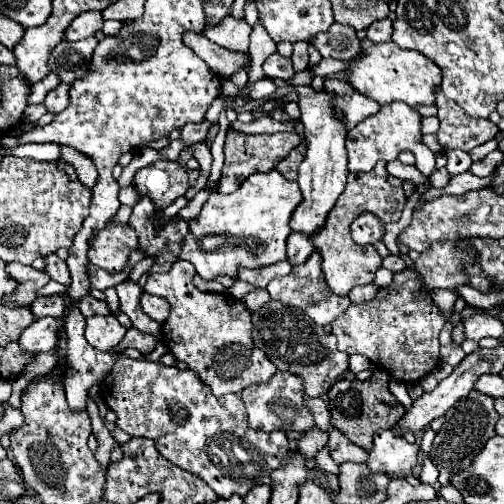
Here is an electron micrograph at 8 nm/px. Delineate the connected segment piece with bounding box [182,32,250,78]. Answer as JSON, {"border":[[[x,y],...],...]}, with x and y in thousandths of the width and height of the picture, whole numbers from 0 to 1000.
{"border":[[[365,63],[361,83],[377,91],[377,99],[385,99],[385,107],[393,107],[437,155],[452,155],[460,143],[476,139],[488,123],[496,123],[492,107],[448,99],[393,63]]]}

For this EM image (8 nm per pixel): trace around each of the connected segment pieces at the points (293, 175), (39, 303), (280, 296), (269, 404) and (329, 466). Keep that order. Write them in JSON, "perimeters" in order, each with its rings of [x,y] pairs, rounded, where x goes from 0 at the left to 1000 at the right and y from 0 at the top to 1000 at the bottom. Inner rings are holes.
{"perimeters":[[[[599,274],[599,286],[591,294],[583,294],[552,329],[548,337],[560,341],[560,349],[567,349],[567,357],[587,357],[591,353],[591,325],[599,321],[599,310],[607,306],[607,286]]],[[[115,583],[111,587],[75,587],[60,615],[67,619],[67,635],[91,631],[91,627],[119,631],[119,627],[127,627],[127,595]]],[[[619,500],[615,512],[595,524],[595,528],[583,528],[579,540],[563,552],[548,552],[532,563],[532,579],[544,595],[556,595],[560,603],[567,607],[579,607],[579,611],[591,611],[599,615],[615,635],[623,635],[631,647],[647,647],[655,643],[663,631],[671,631],[679,619],[687,619],[687,611],[698,603],[694,591],[675,591],[667,587],[663,579],[655,579],[647,556],[643,556],[643,544],[639,544],[639,512],[631,500]]],[[[548,738],[532,758],[520,762],[500,762],[480,774],[480,794],[488,802],[492,817],[492,845],[500,853],[520,853],[520,857],[599,857],[603,849],[619,849],[623,833],[603,802],[603,766],[591,746],[575,738]]],[[[643,885],[643,889],[627,901],[627,921],[631,921],[631,929],[639,929],[643,937],[671,940],[671,921],[655,909],[655,893],[651,893],[651,885]]]]}

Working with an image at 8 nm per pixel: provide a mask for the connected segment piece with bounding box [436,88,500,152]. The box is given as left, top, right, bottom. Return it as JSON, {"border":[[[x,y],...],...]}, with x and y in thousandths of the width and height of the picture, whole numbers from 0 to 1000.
{"border":[[[873,175],[865,183],[865,218],[873,254],[865,262],[869,286],[881,302],[913,294],[921,302],[933,302],[937,294],[976,278],[992,258],[972,238],[940,238],[937,230],[925,230],[901,198],[885,194]]]}

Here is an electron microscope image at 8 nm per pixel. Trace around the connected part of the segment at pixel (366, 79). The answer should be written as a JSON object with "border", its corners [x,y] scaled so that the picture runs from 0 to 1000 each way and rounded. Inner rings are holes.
{"border":[[[730,75],[714,79],[714,103],[694,119],[690,131],[690,163],[722,183],[750,206],[774,206],[794,198],[817,214],[829,206],[861,206],[861,175],[873,171],[877,143],[873,135],[849,119],[841,107],[825,99],[798,99],[782,83],[738,83]]]}

